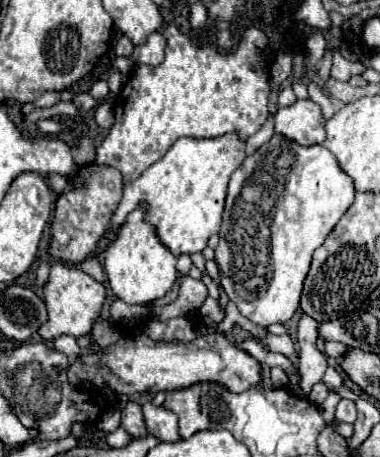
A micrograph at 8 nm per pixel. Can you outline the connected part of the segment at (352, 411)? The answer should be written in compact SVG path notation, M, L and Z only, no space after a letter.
M341 399L339 405L337 405L337 411L335 411L335 419L341 421L341 423L353 423L355 417L357 417L355 401L351 401L351 399Z

